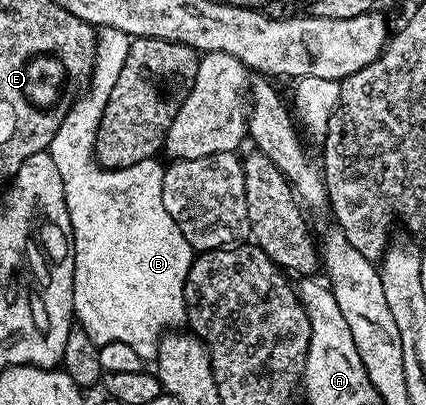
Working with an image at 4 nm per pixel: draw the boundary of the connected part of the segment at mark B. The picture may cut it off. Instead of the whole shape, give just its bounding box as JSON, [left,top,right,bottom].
[48,27,196,359]

